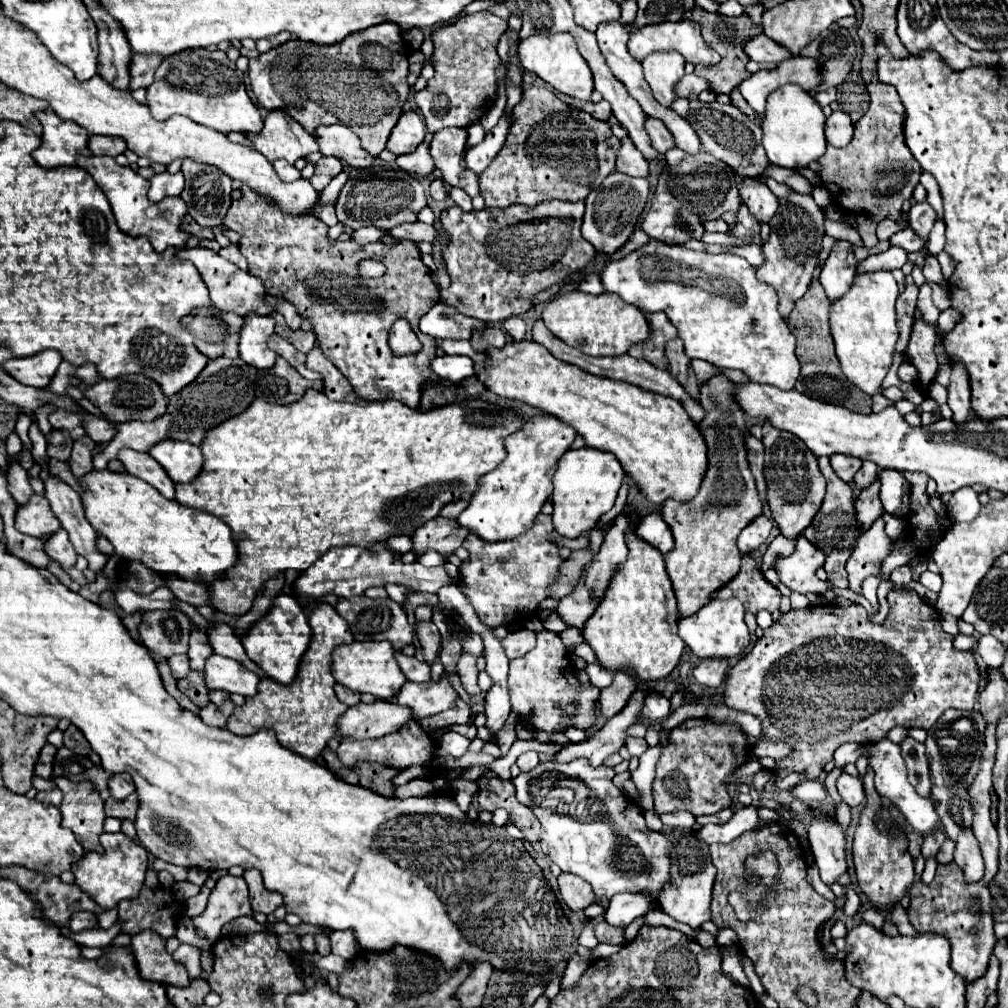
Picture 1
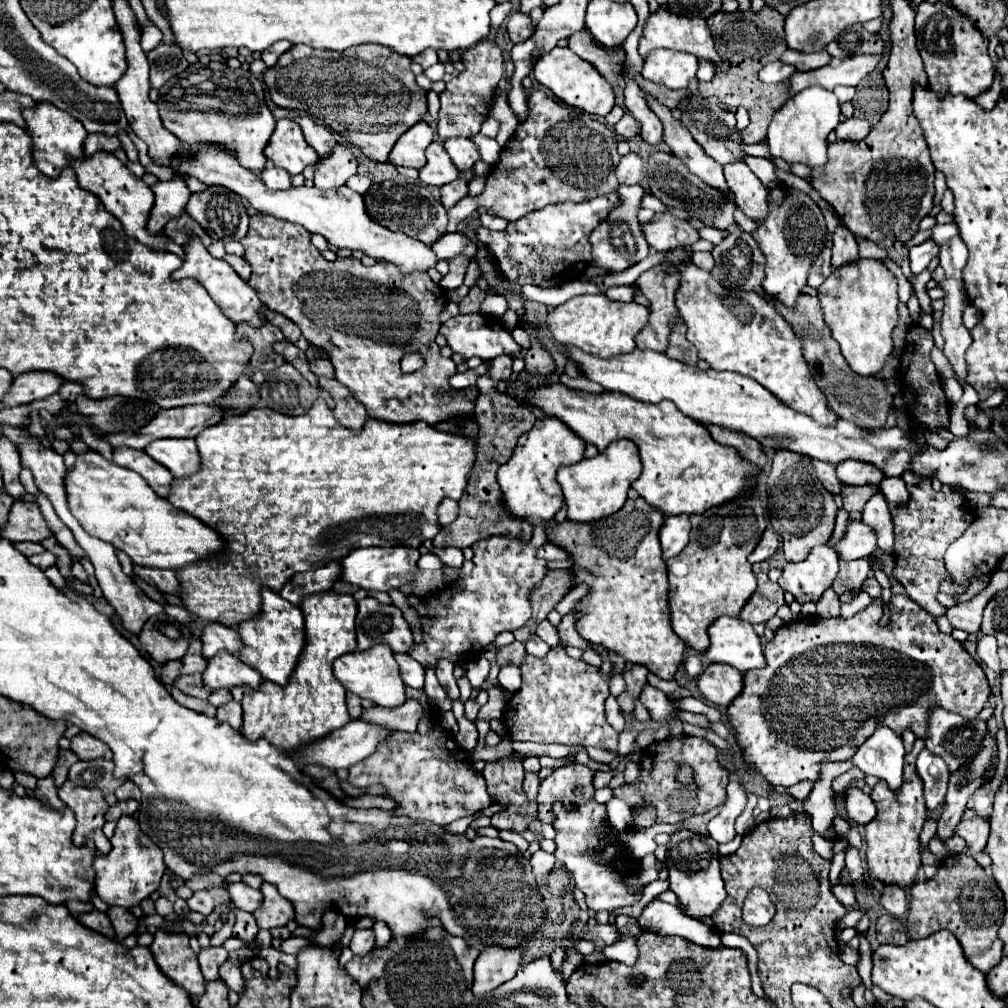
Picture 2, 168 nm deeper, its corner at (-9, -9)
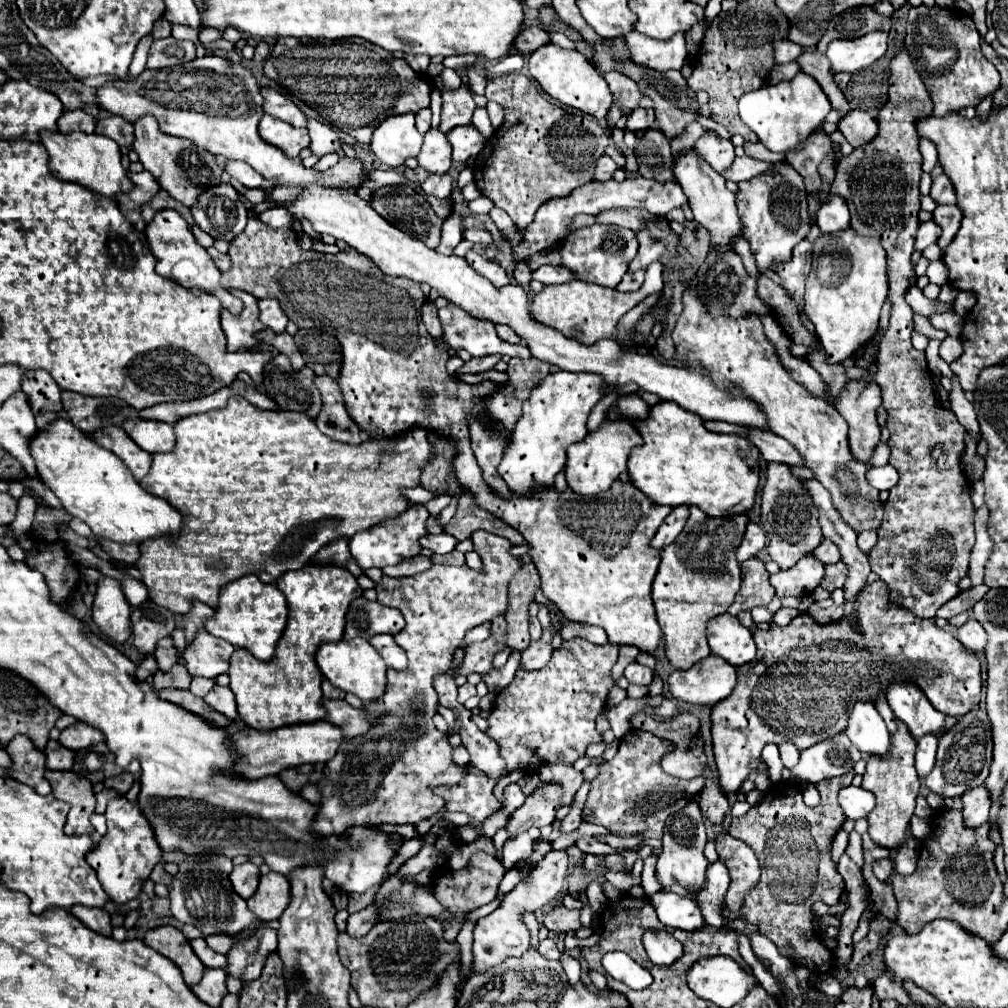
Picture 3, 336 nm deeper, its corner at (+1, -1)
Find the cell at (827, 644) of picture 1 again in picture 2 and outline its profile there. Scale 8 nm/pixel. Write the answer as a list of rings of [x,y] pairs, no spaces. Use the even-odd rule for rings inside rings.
[[[894,594],[888,602],[888,608],[892,608],[888,622],[882,626],[880,620],[884,616],[884,600],[882,598],[874,598],[870,606],[866,606],[862,612],[854,614],[852,618],[820,618],[820,616],[804,616],[800,622],[790,622],[784,624],[782,628],[776,630],[776,636],[766,642],[764,646],[764,656],[766,656],[766,668],[762,670],[750,670],[744,674],[744,690],[740,692],[740,696],[728,706],[726,716],[730,720],[730,724],[736,730],[736,742],[738,746],[744,750],[744,762],[748,764],[748,768],[752,768],[754,772],[758,772],[768,784],[772,786],[784,786],[790,788],[800,780],[812,780],[816,782],[818,774],[820,774],[820,764],[822,762],[840,762],[840,760],[848,760],[854,756],[854,752],[858,750],[858,746],[862,746],[862,742],[880,726],[888,726],[892,728],[896,734],[902,734],[904,730],[912,730],[918,738],[926,736],[926,716],[928,716],[928,708],[930,706],[940,706],[948,712],[960,714],[964,718],[976,718],[978,712],[986,706],[988,696],[990,696],[990,684],[986,680],[984,670],[978,666],[978,662],[964,650],[964,646],[960,642],[956,642],[950,634],[944,634],[938,630],[936,620],[922,610],[914,600],[910,600],[906,594]]]

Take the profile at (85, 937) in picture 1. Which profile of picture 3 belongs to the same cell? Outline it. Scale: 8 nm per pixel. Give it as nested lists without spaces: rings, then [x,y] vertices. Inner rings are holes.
[[[246,862],[242,866],[234,866],[234,870],[230,874],[230,882],[232,882],[234,892],[238,896],[242,896],[244,900],[248,900],[256,892],[258,878],[260,878],[258,866],[252,864],[252,862]]]

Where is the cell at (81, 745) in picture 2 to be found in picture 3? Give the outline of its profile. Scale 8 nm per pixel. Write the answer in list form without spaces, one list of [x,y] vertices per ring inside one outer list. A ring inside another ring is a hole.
[[[76,722],[60,732],[60,744],[70,748],[70,750],[82,750],[82,748],[94,746],[102,740],[104,740],[102,732],[84,724],[84,722]]]

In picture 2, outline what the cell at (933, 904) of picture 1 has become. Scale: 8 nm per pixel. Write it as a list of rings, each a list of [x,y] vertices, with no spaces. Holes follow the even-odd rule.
[[[952,854],[952,856],[944,858],[942,864],[938,866],[938,872],[934,878],[930,878],[926,882],[916,882],[910,886],[910,910],[906,916],[908,936],[912,936],[914,940],[920,940],[920,938],[926,938],[928,934],[932,934],[934,930],[946,928],[960,940],[966,958],[982,972],[990,972],[990,968],[994,968],[1002,960],[1002,946],[1004,944],[998,938],[998,928],[1000,928],[1002,920],[1004,920],[1002,890],[998,888],[992,874],[988,874],[982,866],[976,864],[976,860],[972,860],[966,854]]]

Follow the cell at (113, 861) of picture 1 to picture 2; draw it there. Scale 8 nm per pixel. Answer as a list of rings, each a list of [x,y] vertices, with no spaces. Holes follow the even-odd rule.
[[[122,816],[116,826],[116,834],[112,836],[110,854],[98,854],[94,858],[96,870],[96,894],[110,906],[134,908],[144,898],[148,898],[158,886],[166,872],[162,850],[140,830],[138,820],[132,816]]]

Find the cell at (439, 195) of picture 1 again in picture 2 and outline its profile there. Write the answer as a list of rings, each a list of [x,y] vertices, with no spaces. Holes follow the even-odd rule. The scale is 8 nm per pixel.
[[[456,180],[456,182],[450,182],[450,184],[446,184],[446,186],[442,186],[440,188],[440,202],[442,202],[442,206],[448,210],[448,208],[452,208],[460,198],[464,198],[466,196],[466,182],[464,180]]]

